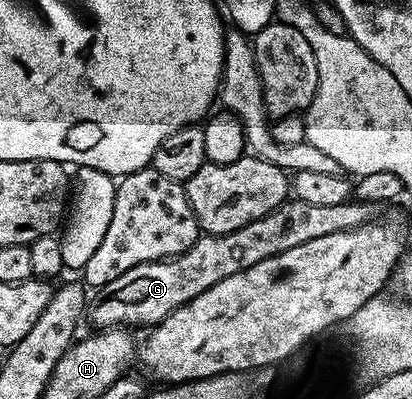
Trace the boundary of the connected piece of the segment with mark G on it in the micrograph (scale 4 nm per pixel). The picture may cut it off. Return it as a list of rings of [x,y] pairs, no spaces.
[[[291,198],[285,203],[281,203],[275,211],[260,217],[260,221],[252,221],[244,225],[244,229],[236,229],[227,235],[203,234],[183,255],[176,259],[161,259],[159,263],[145,263],[136,265],[136,269],[128,269],[116,281],[112,281],[101,292],[98,300],[91,302],[88,307],[88,323],[90,319],[91,328],[109,329],[111,327],[122,327],[135,329],[134,327],[153,328],[155,323],[168,317],[180,305],[192,301],[192,297],[200,297],[216,281],[224,281],[224,277],[232,277],[232,273],[246,271],[256,261],[264,261],[268,257],[276,257],[284,253],[284,249],[293,249],[295,245],[304,245],[304,241],[312,241],[312,237],[325,237],[328,233],[340,233],[353,227],[359,227],[362,223],[371,222],[375,218],[375,208],[369,203],[359,203],[357,201],[347,201],[340,205],[308,205],[304,201]]]

